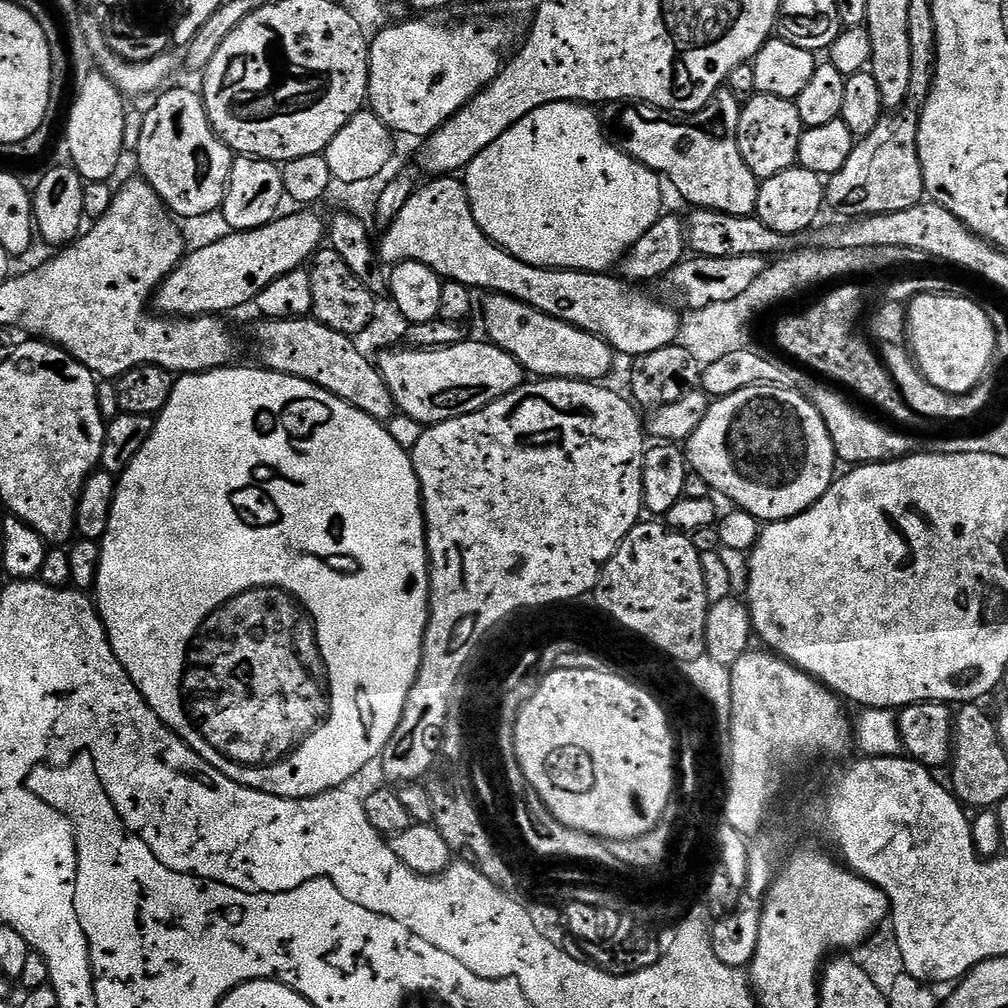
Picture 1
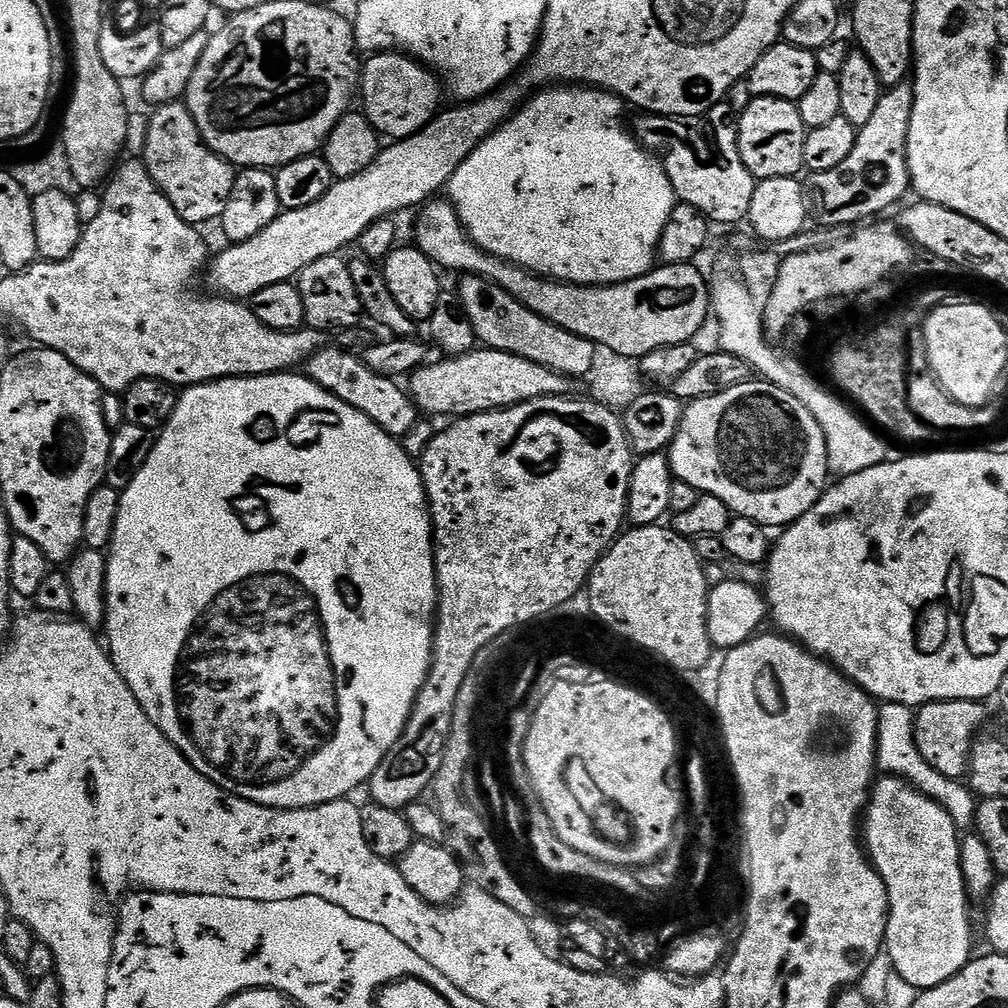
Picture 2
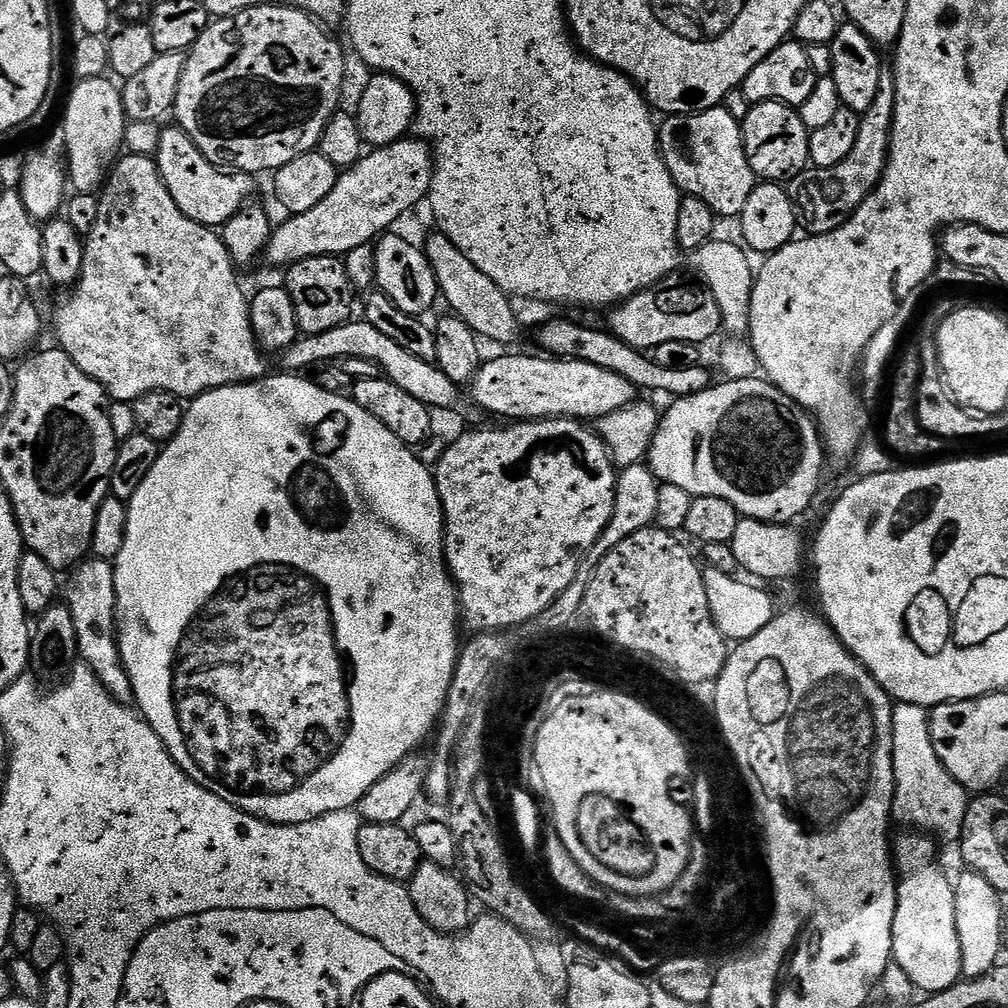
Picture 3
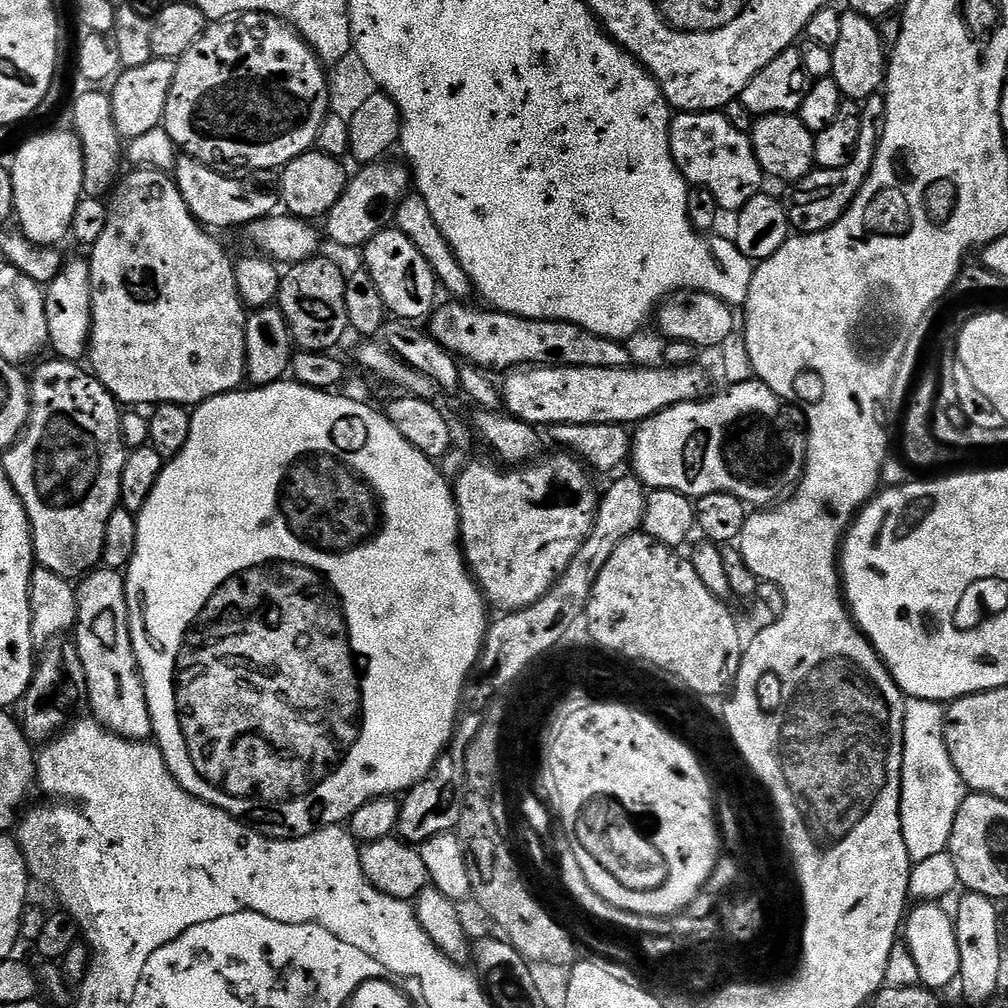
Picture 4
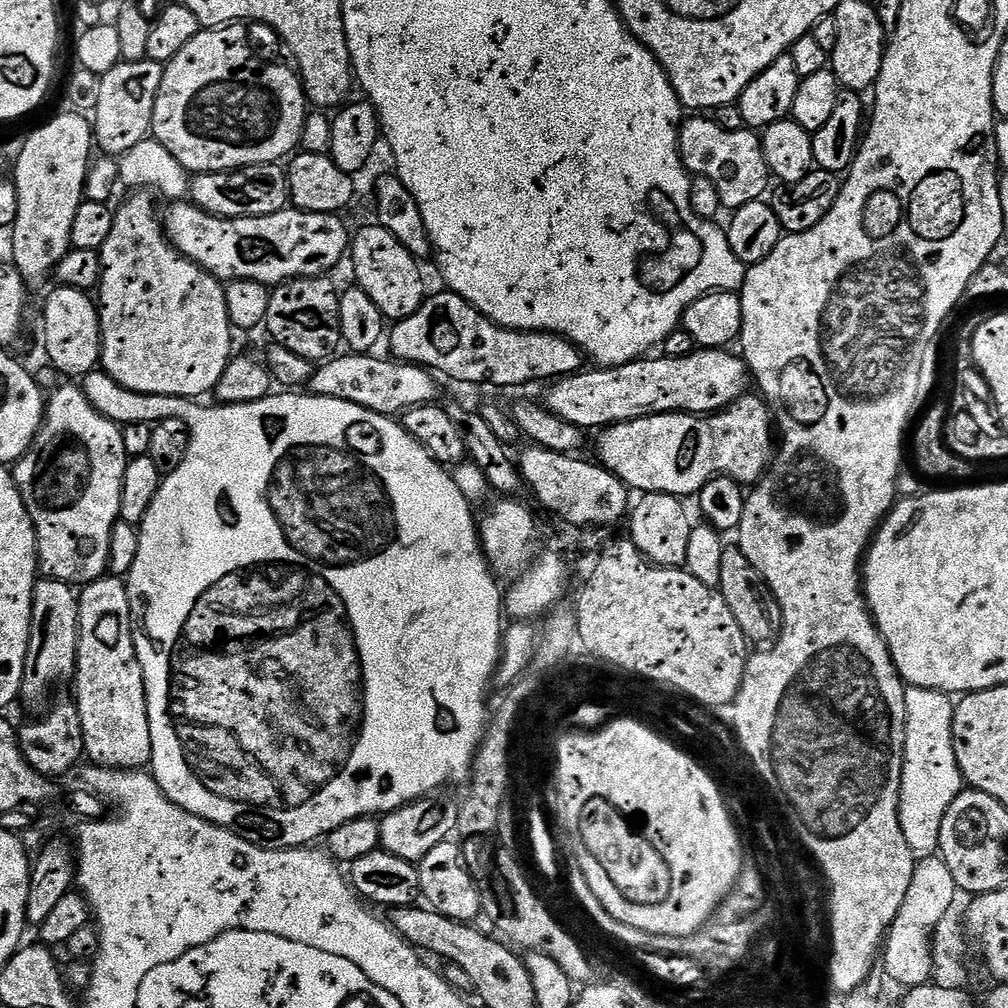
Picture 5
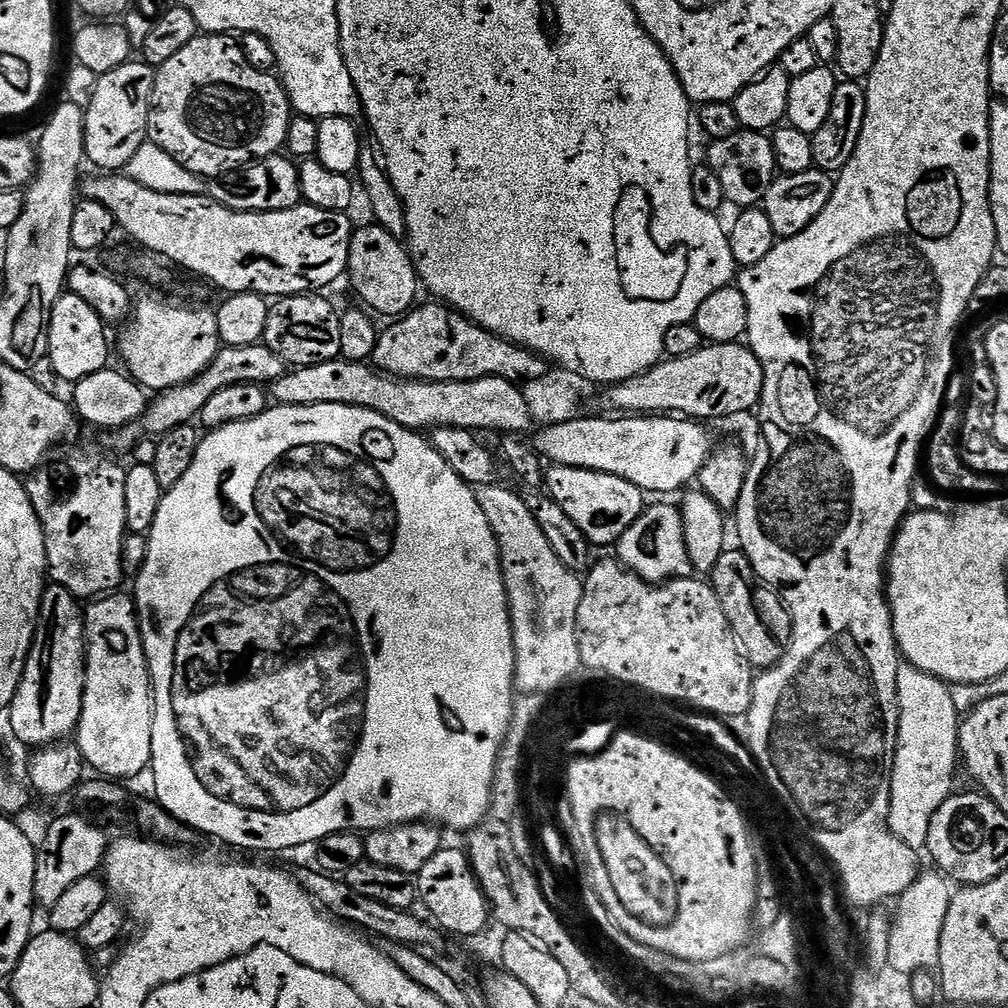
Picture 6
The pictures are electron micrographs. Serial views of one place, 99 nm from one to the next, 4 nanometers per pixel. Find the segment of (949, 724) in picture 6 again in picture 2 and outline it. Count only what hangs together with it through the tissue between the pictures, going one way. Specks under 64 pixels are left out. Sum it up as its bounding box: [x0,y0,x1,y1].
[876,702,977,829]

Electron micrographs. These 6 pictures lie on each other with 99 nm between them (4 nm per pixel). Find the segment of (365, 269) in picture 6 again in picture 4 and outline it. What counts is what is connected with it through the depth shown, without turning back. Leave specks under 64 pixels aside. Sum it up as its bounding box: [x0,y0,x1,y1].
[362,226,438,322]

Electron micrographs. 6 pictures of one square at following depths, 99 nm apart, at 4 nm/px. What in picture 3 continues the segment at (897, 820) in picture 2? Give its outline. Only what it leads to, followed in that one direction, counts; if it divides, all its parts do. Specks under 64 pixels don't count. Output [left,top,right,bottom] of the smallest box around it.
[892,834,961,994]

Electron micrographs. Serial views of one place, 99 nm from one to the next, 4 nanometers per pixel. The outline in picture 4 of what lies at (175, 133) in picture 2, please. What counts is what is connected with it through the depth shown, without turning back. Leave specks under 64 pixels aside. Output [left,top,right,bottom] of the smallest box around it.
[174,158,281,229]

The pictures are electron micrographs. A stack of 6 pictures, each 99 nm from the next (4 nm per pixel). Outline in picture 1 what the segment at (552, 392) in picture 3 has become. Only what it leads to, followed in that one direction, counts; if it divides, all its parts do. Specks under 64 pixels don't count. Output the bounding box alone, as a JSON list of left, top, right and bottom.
[378,338,525,426]

